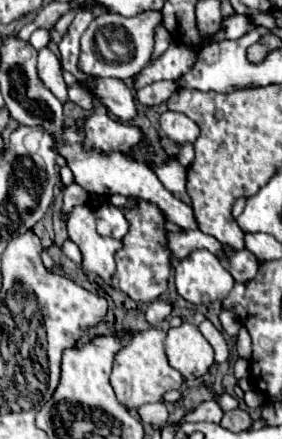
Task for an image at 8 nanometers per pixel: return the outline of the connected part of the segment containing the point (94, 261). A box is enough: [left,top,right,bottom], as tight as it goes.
[66,206,122,282]

